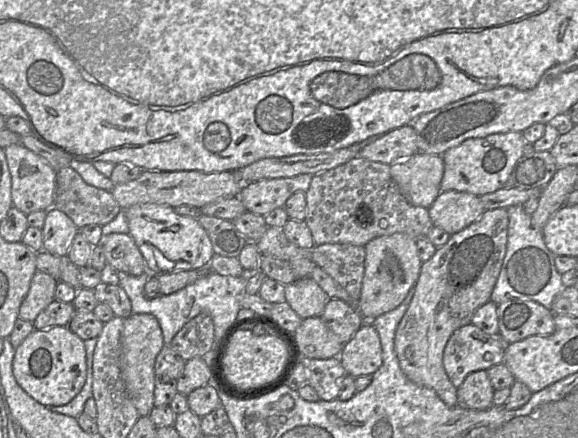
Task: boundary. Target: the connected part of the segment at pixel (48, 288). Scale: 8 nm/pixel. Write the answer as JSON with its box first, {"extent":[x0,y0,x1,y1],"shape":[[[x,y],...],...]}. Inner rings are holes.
{"extent":[19,271,59,322],"shape":[[[37,271],[30,289],[19,309],[19,318],[34,322],[39,313],[55,300],[55,289],[59,281],[52,276]]]}

